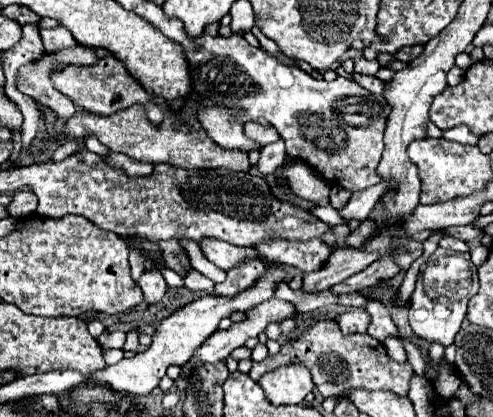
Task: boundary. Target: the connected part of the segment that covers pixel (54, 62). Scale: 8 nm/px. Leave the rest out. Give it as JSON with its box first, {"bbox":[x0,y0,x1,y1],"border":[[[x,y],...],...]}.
{"bbox":[18,48,98,128],"border":[[[72,48],[72,50],[60,50],[54,54],[44,54],[40,60],[26,64],[24,68],[20,68],[18,72],[18,90],[32,96],[34,100],[38,100],[42,106],[50,108],[56,112],[58,116],[58,126],[62,128],[66,124],[68,118],[74,116],[76,112],[76,104],[68,98],[64,98],[62,94],[58,94],[58,90],[52,86],[48,72],[52,68],[64,66],[64,64],[80,64],[80,66],[88,66],[94,64],[94,60],[98,60],[88,48]]]}

